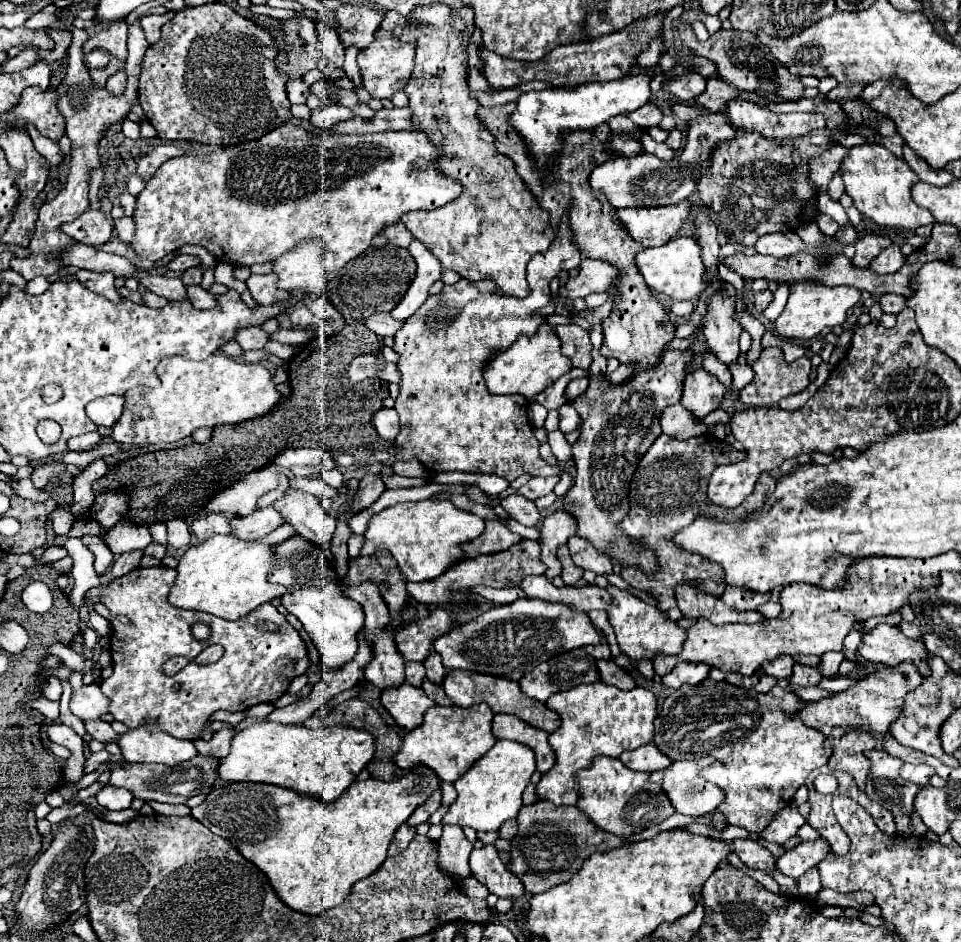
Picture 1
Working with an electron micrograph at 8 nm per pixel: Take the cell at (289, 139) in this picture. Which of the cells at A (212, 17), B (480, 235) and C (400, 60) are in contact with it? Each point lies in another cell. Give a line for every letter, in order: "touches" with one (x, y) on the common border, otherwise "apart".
A: touches (249, 140)
B: touches (438, 172)
C: apart

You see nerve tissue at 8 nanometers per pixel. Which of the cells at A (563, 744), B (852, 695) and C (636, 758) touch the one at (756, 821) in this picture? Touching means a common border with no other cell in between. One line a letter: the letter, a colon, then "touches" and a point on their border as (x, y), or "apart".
A: touches (654, 723)
B: touches (809, 725)
C: touches (662, 751)

